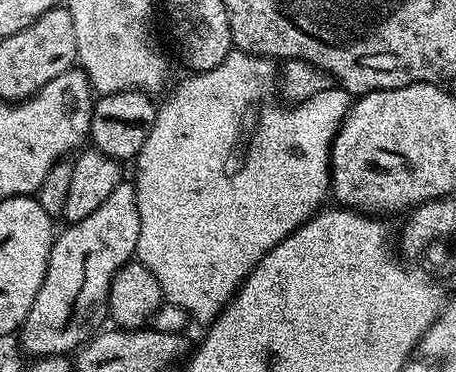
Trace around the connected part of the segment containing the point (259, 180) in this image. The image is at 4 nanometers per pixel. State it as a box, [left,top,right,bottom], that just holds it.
[133,50,353,326]

